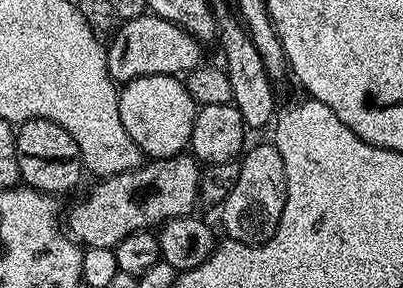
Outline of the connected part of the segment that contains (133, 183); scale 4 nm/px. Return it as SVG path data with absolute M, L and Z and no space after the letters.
M190 152L119 169L116 176L101 179L83 202L71 208L70 215L64 218L65 229L83 247L113 250L124 236L132 236L132 232L153 231L173 218L193 215L194 205L200 202L199 181L200 163Z

